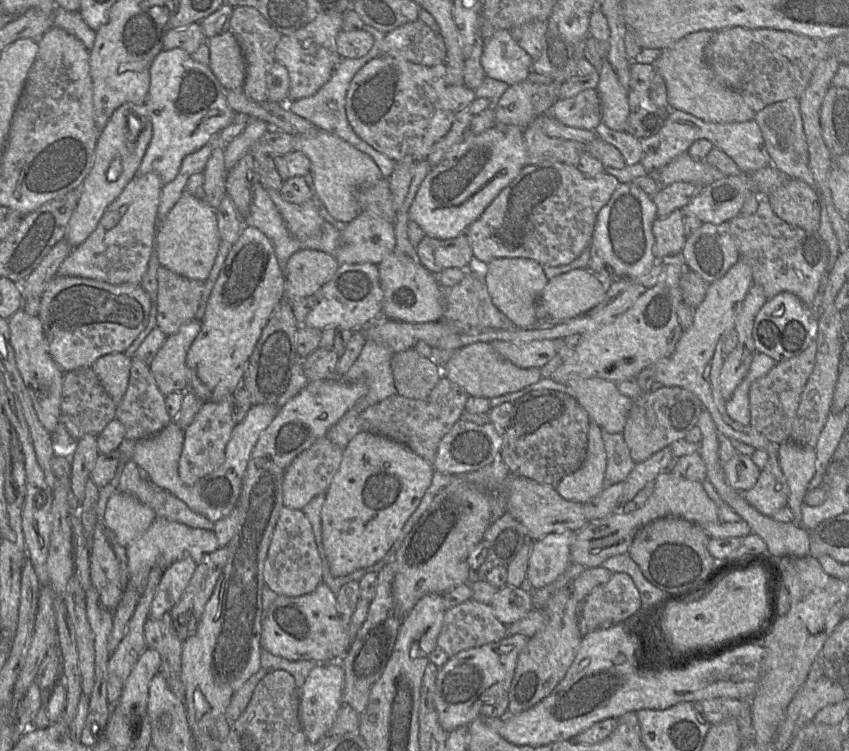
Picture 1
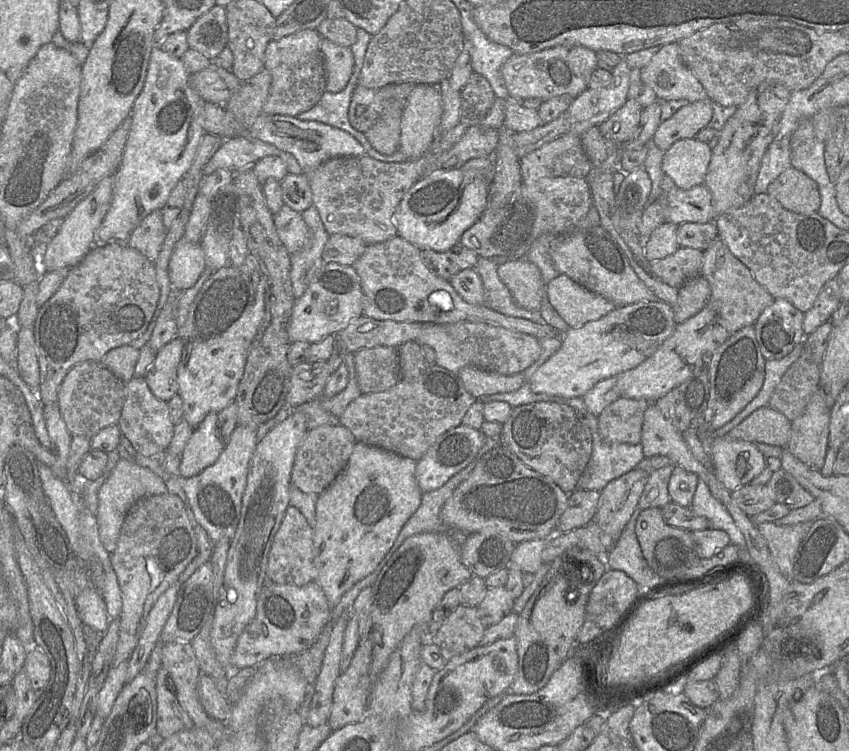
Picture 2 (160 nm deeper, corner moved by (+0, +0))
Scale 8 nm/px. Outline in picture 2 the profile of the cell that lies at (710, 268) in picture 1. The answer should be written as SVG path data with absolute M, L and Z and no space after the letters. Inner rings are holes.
M719 237L704 250L701 275L711 289L710 304L715 307L730 335L743 327L754 325L763 310L775 300Z

